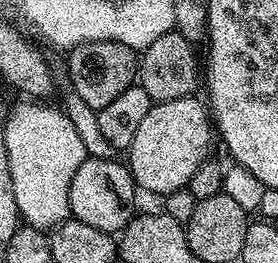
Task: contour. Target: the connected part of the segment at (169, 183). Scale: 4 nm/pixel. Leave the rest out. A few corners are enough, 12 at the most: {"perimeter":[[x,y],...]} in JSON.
{"perimeter":[[192,96],[154,103],[129,148],[136,187],[186,187],[213,122]]}

